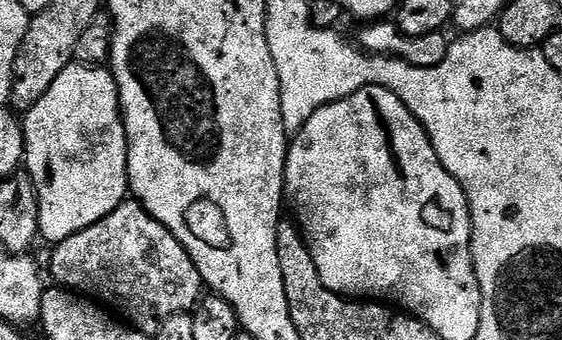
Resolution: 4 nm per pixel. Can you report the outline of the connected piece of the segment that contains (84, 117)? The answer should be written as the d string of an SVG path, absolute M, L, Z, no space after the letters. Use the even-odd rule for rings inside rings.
M72 64L53 80L49 92L22 115L25 136L26 173L30 174L39 197L39 233L42 241L54 244L97 224L125 201L127 181L127 133L119 105L119 86L115 75L103 66Z

